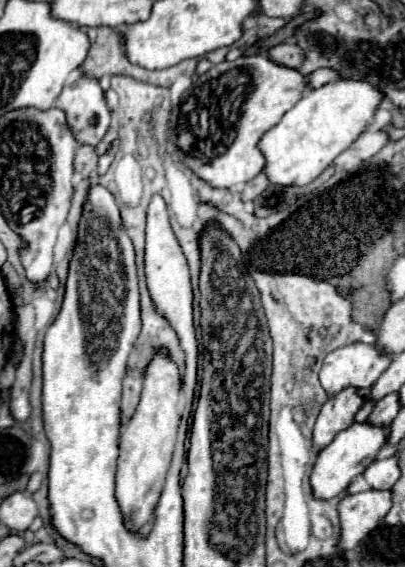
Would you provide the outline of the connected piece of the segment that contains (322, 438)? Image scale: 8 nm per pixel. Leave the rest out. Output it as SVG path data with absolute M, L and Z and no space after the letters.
M347 387L331 397L317 417L313 429L313 443L317 447L327 447L335 435L343 429L349 429L355 423L355 413L361 409L365 399L357 393L355 387Z

